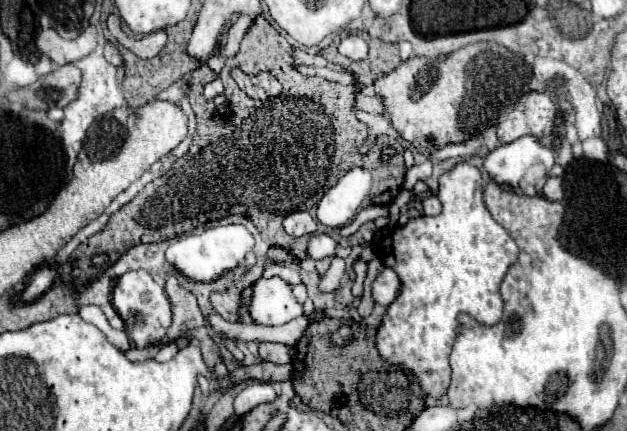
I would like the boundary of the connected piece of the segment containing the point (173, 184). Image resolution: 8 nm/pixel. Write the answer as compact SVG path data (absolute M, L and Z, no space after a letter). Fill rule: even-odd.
M258 16L242 40L240 54L236 58L230 58L224 64L224 68L220 70L220 80L224 82L226 92L216 102L208 102L206 112L202 116L196 116L198 134L194 138L194 144L190 146L188 154L178 158L174 162L174 166L164 176L160 176L158 180L152 182L154 184L154 210L150 210L150 206L148 206L148 196L144 196L144 198L138 196L130 204L120 208L116 214L112 214L108 226L102 232L88 238L88 242L84 242L74 252L76 268L72 274L78 278L78 282L84 282L84 280L96 276L98 270L92 268L92 256L96 256L96 252L118 254L120 248L128 248L136 242L168 240L168 238L178 236L182 232L190 232L196 226L200 226L212 218L222 218L228 214L248 214L252 218L254 226L258 226L262 238L270 246L286 248L296 258L304 258L306 244L308 244L310 236L300 236L300 238L288 236L282 228L282 218L294 210L308 210L310 214L314 214L316 202L322 198L322 194L330 186L334 186L352 168L362 168L364 156L360 154L358 148L368 138L368 128L366 128L366 124L362 124L356 118L356 112L354 112L356 92L360 88L372 84L374 78L384 74L386 70L396 68L400 64L400 54L398 54L396 42L384 42L378 38L370 38L366 34L364 34L364 38L370 44L370 54L362 62L346 60L346 70L350 74L356 74L356 82L350 86L340 86L340 84L332 84L322 78L316 78L316 76L300 74L294 68L294 50L290 48L290 44L270 26L268 20ZM232 66L272 66L272 76L276 76L276 80L282 84L280 98L276 98L274 104L252 100L246 92L242 92L238 88L238 84L234 84L232 76L228 74Z

